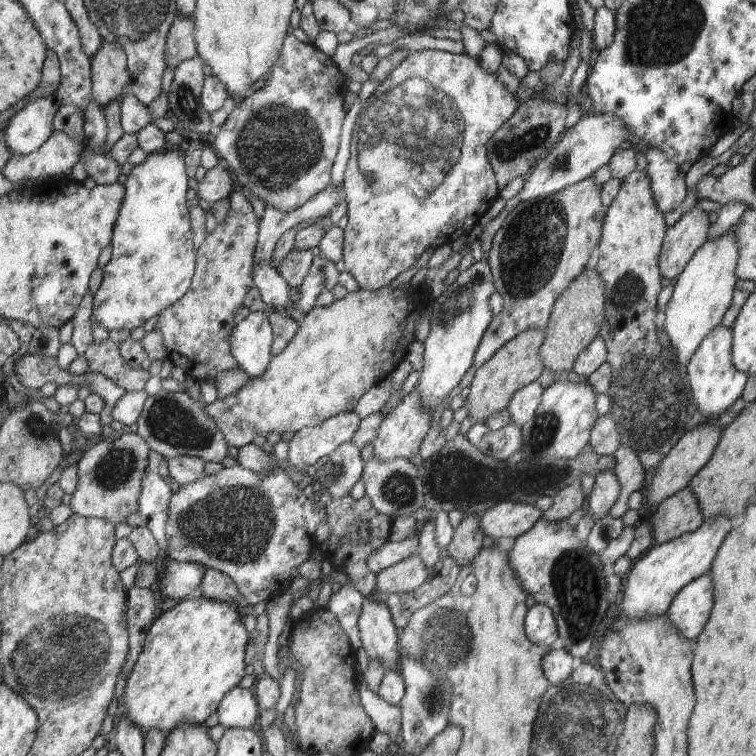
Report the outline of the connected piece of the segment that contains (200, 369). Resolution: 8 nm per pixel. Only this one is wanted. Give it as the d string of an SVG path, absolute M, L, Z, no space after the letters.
M236 187L229 195L229 210L224 220L216 226L211 233L207 233L204 242L197 249L195 274L192 278L188 293L180 298L174 306L168 306L164 312L160 312L154 330L162 336L166 350L166 358L174 367L184 370L187 378L192 378L200 384L212 380L214 383L218 376L224 376L224 372L232 372L234 368L240 370L236 358L230 352L230 336L235 328L234 316L245 304L249 277L253 274L253 250L258 241L258 220L253 212L250 202Z

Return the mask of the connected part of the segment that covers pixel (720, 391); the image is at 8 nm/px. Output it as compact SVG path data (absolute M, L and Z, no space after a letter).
M716 326L706 336L700 348L694 352L692 360L688 362L688 388L692 390L693 404L696 412L705 416L707 420L714 420L732 407L741 398L749 376L738 372L732 364L733 334L731 328Z

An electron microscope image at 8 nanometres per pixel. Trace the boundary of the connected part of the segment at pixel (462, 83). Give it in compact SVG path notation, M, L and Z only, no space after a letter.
M422 50L408 54L390 76L380 83L378 90L370 98L364 100L360 114L353 123L352 137L348 142L350 158L344 174L343 187L348 205L348 225L343 230L345 271L354 277L362 290L376 292L386 288L398 275L412 268L427 248L438 249L440 246L452 244L462 235L468 236L469 232L479 224L481 218L500 196L494 170L487 158L486 144L500 130L502 124L512 118L523 98L523 93L518 91L516 94L512 94L501 80L498 80L497 76L484 70L477 60L470 58L464 52L456 55L440 50Z

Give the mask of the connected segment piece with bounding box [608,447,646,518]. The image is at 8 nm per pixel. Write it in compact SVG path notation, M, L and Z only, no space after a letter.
M621 447L620 453L612 456L616 466L614 466L614 475L620 484L620 498L616 500L614 508L610 508L609 516L621 518L628 512L627 502L634 492L644 492L645 472L639 464L636 452L630 448Z

